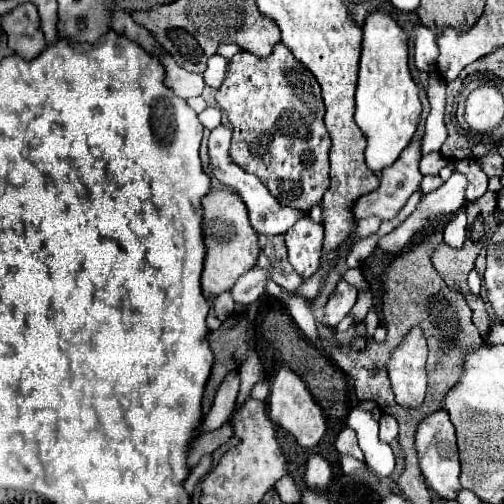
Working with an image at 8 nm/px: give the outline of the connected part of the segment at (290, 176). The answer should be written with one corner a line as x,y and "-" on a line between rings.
277,42
265,58
251,52
235,54
215,98
233,126
231,158
235,164
255,174
283,206
309,212
313,204
319,204
329,188
331,142
323,124
325,106
315,76
293,52

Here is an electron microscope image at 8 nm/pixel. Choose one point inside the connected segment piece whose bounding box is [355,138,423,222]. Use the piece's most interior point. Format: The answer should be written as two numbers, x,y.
398,182

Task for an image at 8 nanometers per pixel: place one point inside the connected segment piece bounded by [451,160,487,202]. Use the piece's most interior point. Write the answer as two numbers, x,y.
477,179

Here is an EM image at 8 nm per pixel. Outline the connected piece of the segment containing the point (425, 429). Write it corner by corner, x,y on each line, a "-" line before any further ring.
435,410
433,414
425,416
415,434
415,448
417,448
417,460
419,468
425,476
425,482
431,490
435,490
441,498
453,500
455,492
461,490
459,484
459,456
457,456
457,444
455,444
455,428
451,426
445,410

